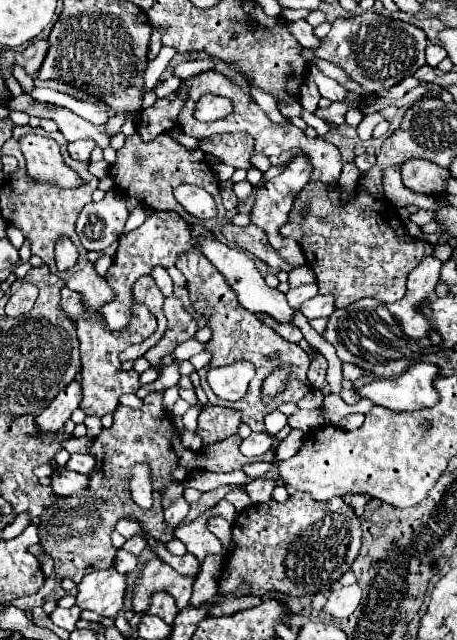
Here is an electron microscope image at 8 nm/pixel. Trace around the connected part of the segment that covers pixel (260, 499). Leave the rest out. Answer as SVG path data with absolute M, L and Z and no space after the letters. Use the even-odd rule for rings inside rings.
M253 479L245 485L247 495L251 497L253 503L267 503L271 499L271 491L277 485L277 481L269 481L269 479Z

